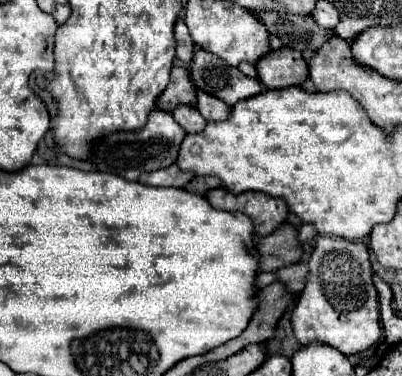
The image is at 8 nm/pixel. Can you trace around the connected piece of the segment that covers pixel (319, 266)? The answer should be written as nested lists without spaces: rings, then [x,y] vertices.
[[[340,237],[316,239],[316,249],[308,261],[308,283],[292,311],[292,329],[302,345],[318,341],[350,357],[368,351],[382,339],[378,293],[370,279],[372,265],[368,257],[368,247],[362,241],[352,243]]]

